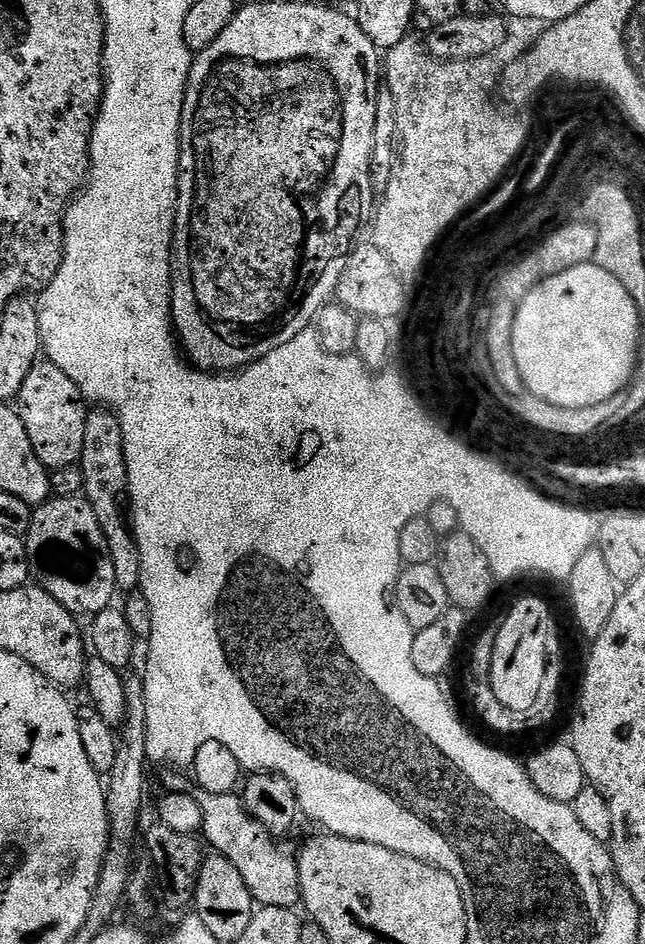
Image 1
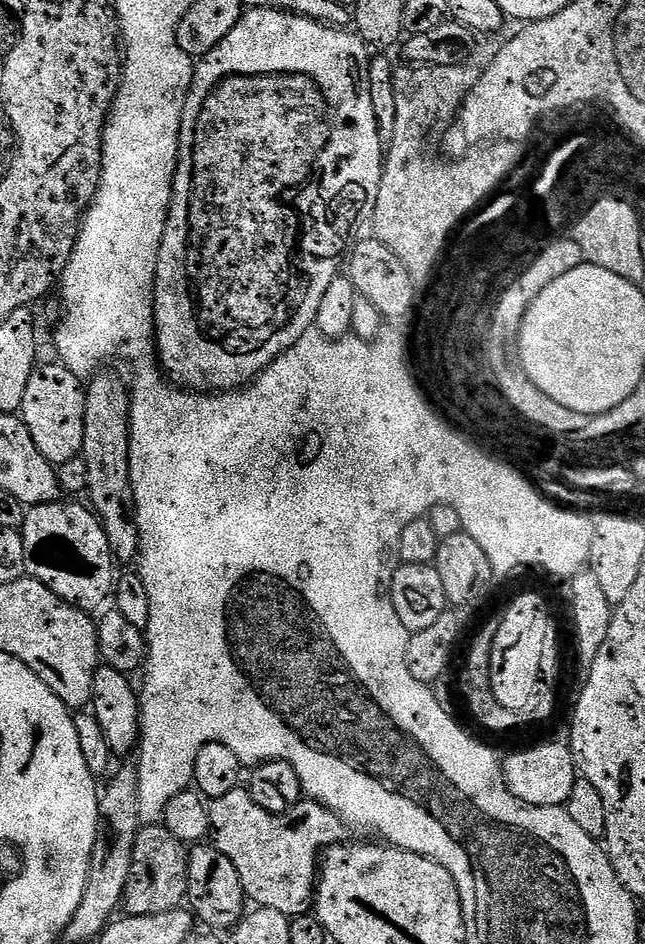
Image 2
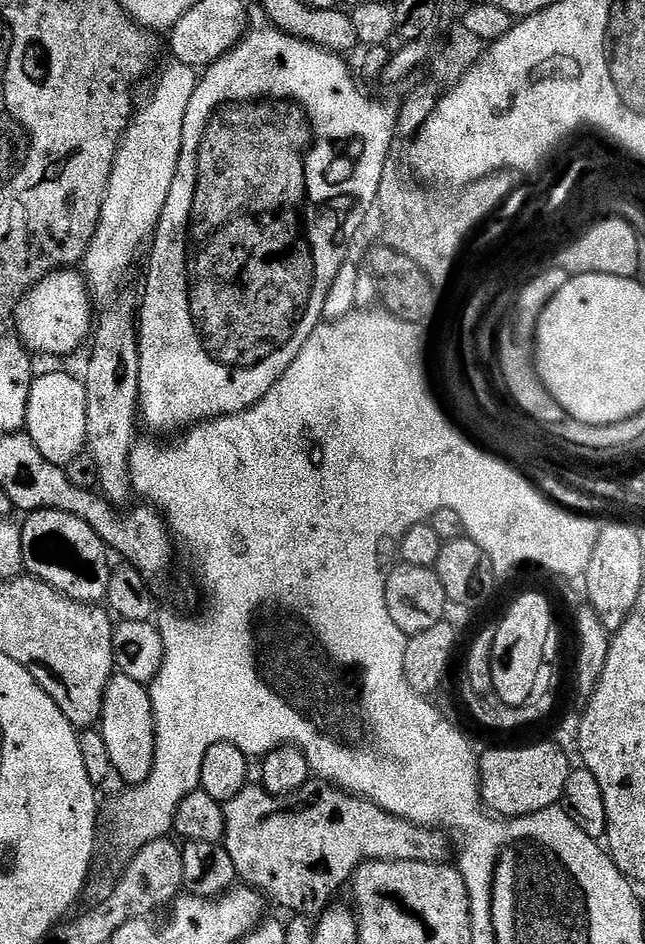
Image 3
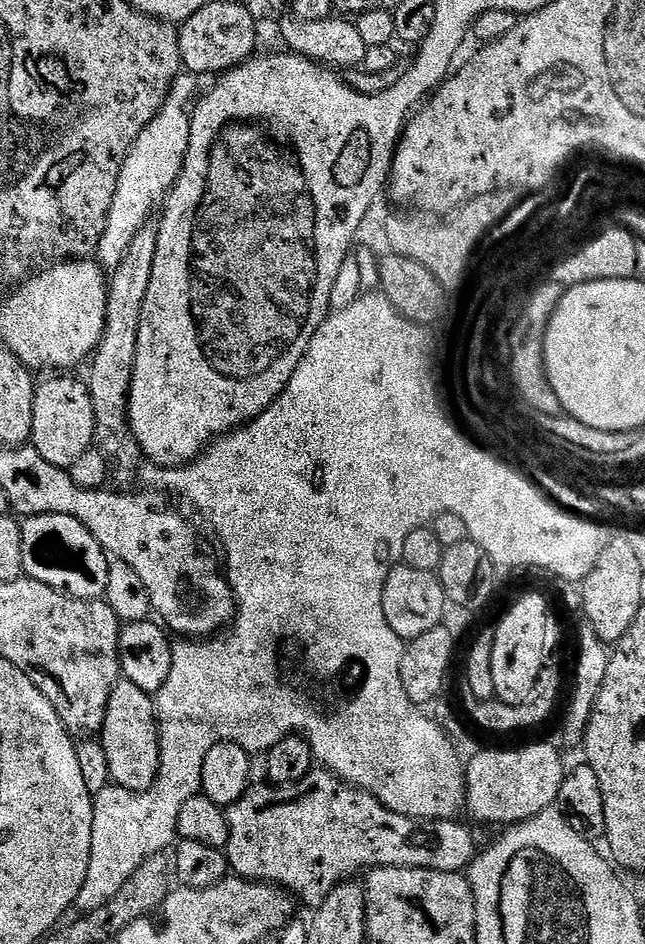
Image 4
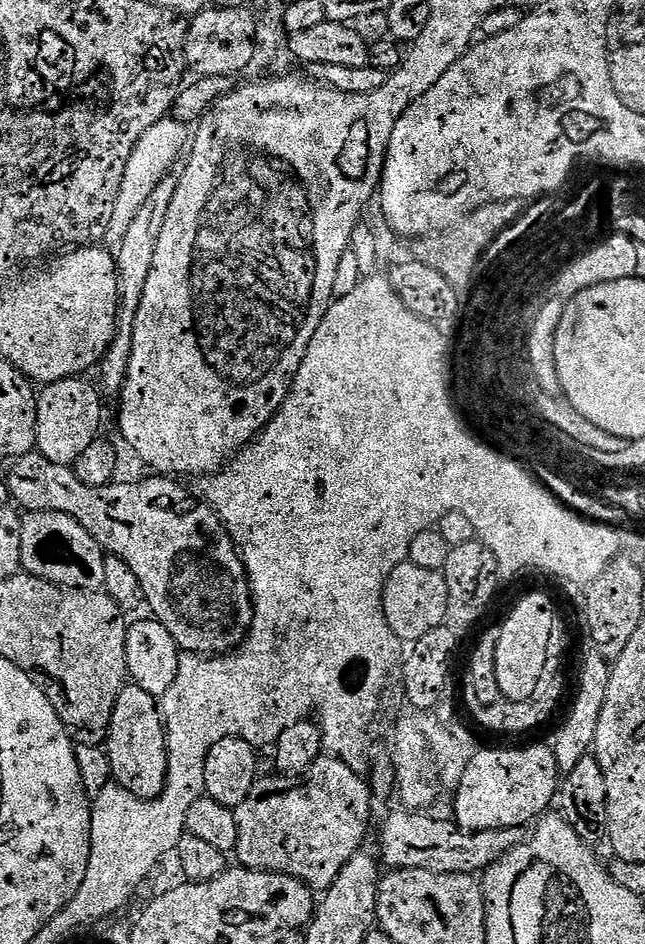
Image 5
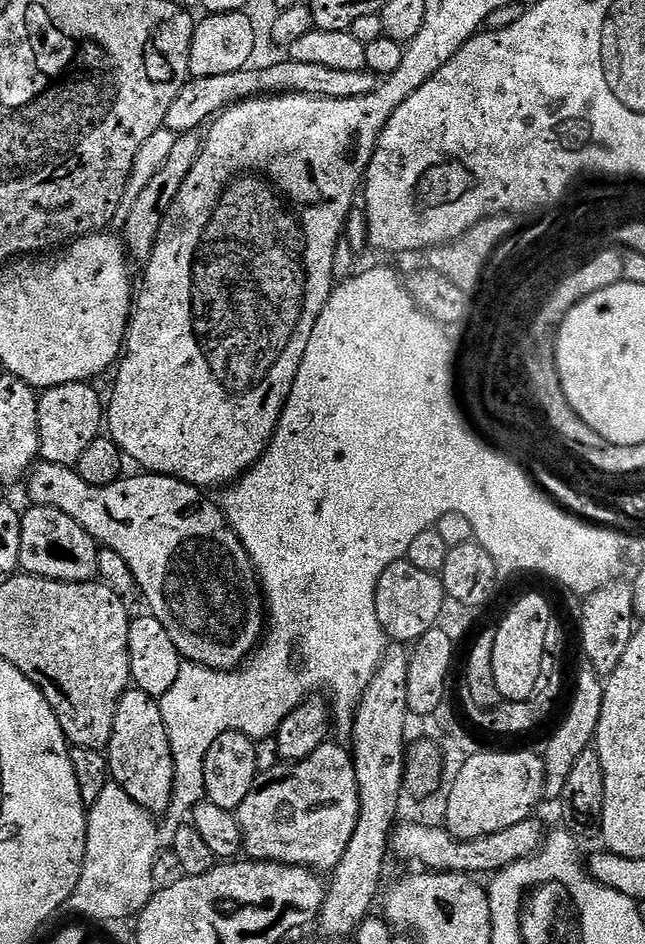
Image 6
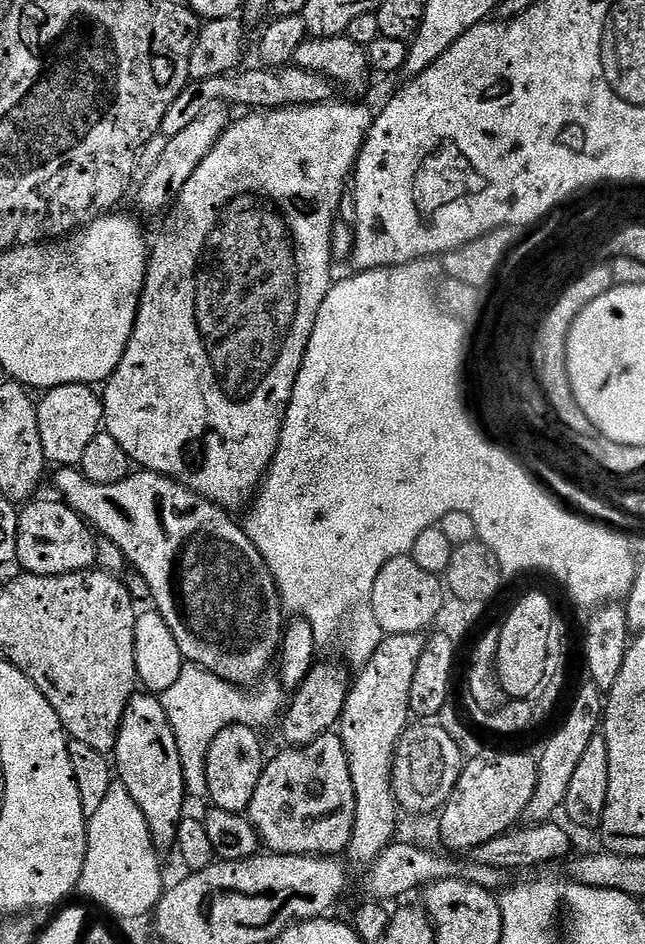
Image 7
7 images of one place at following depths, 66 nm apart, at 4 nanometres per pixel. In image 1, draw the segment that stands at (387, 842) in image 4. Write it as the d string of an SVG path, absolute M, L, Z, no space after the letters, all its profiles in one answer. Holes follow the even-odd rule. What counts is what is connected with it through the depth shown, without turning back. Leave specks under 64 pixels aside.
M200 792L198 799L204 815L204 835L216 847L213 849L219 855L225 856L227 860L234 862L234 866L238 866L238 874L242 874L242 882L246 882L253 901L266 908L295 909L301 903L296 856L276 845L279 843L272 834L265 831L246 811L239 795L219 796Z

